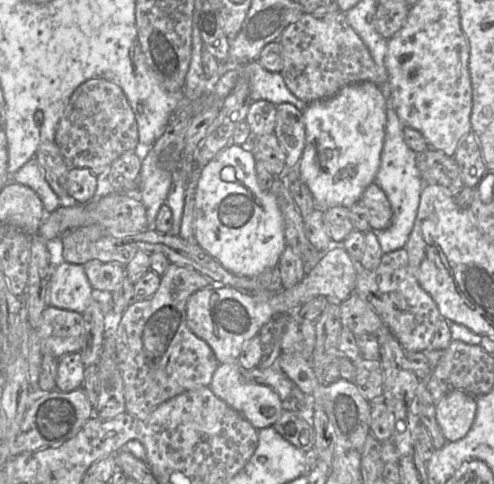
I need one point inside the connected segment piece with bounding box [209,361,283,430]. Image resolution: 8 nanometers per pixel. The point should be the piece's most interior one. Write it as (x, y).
(261, 406)

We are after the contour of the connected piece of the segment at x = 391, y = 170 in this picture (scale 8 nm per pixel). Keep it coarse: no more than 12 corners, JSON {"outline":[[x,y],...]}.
{"outline":[[386,101],[375,182],[393,211],[375,231],[384,254],[405,247],[424,182]]}

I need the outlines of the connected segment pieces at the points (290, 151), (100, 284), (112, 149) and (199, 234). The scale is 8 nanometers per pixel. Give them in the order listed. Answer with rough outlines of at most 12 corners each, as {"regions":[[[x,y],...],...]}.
{"regions":[[[276,106],[274,135],[297,166],[305,146],[303,112]],[[93,260],[84,264],[95,291],[113,293],[124,265]],[[93,78],[72,94],[54,142],[95,176],[139,143],[123,90]],[[229,144],[201,171],[194,240],[233,274],[278,266],[277,199]]]}

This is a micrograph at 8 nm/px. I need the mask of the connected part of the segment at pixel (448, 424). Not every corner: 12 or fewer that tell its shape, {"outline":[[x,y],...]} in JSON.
{"outline":[[453,390],[439,400],[436,419],[448,442],[466,436],[476,397]]}

